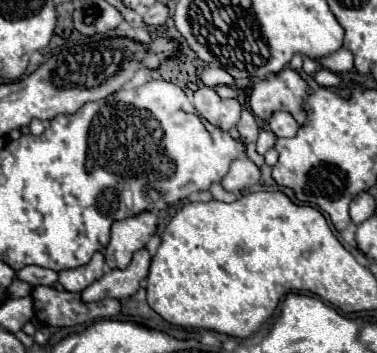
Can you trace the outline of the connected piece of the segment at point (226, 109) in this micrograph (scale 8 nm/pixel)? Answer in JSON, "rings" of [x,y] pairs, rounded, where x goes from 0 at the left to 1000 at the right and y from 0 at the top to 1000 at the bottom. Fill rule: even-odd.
{"rings":[[[549,244],[528,249],[512,266],[512,295],[517,295],[528,329],[538,329],[549,346],[586,363],[592,374],[607,374],[634,346],[639,295],[629,283],[581,278],[565,249],[549,249]]]}

